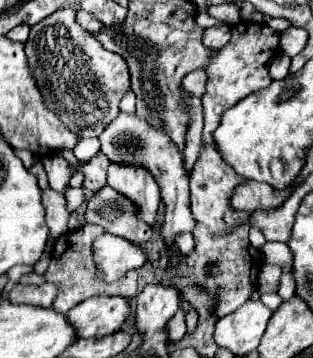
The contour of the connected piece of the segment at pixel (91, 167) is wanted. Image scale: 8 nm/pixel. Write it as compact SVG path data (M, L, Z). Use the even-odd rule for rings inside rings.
M99 152L95 154L91 160L87 162L73 162L75 170L81 172L85 176L83 180L83 188L89 190L89 192L95 192L99 188L105 186L105 180L107 180L107 166L109 166L109 160Z

